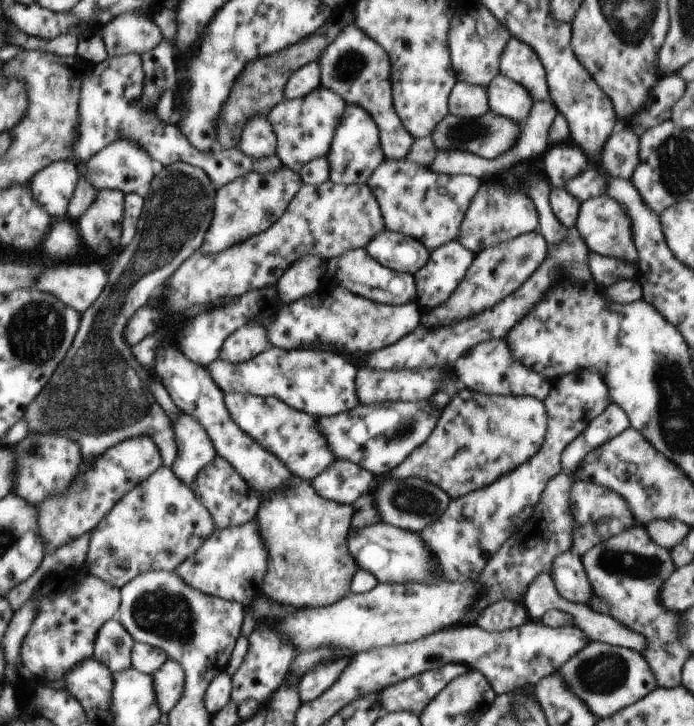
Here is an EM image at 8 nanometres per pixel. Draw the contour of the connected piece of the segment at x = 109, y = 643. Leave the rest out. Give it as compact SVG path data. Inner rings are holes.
M116 619L108 621L98 633L94 645L94 658L115 672L131 668L131 651L135 640L122 623Z

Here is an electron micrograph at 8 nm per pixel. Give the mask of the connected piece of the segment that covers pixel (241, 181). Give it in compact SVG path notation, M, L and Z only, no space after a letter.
M287 167L274 173L259 174L255 171L226 184L217 190L216 216L200 248L201 254L218 254L226 248L242 244L252 236L271 228L290 205L291 199L300 191L303 182L300 176Z

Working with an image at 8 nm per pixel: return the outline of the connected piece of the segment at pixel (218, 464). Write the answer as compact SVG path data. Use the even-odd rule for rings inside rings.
M218 456L201 470L190 488L192 493L206 506L218 529L228 529L251 522L261 506L260 495L248 486L228 462Z

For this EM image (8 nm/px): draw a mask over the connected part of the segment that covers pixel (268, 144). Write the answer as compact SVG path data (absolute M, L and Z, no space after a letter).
M266 115L251 117L244 126L239 144L236 146L246 157L269 158L275 155L277 139Z

